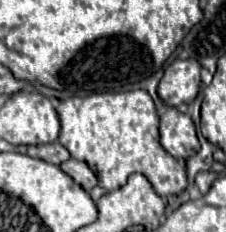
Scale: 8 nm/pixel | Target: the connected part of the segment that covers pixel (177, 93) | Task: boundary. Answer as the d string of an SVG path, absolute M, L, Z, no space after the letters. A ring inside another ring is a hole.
M174 60L158 84L158 96L168 106L190 104L200 90L202 66L198 60Z

